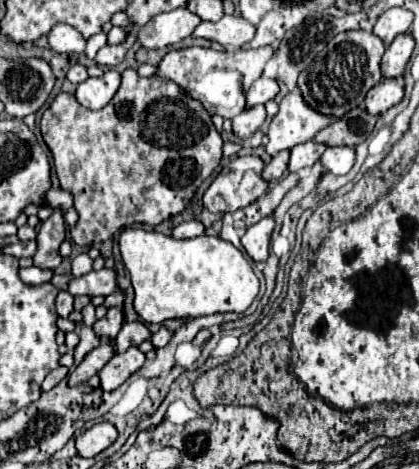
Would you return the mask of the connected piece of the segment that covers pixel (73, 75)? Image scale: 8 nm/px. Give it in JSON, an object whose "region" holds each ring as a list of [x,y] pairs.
{"region":[[[81,64],[71,66],[71,68],[69,68],[69,72],[67,72],[67,80],[69,80],[71,84],[79,84],[79,82],[83,82],[83,80],[87,80],[87,78],[89,78],[87,68],[85,68],[85,66],[81,66]]]}

